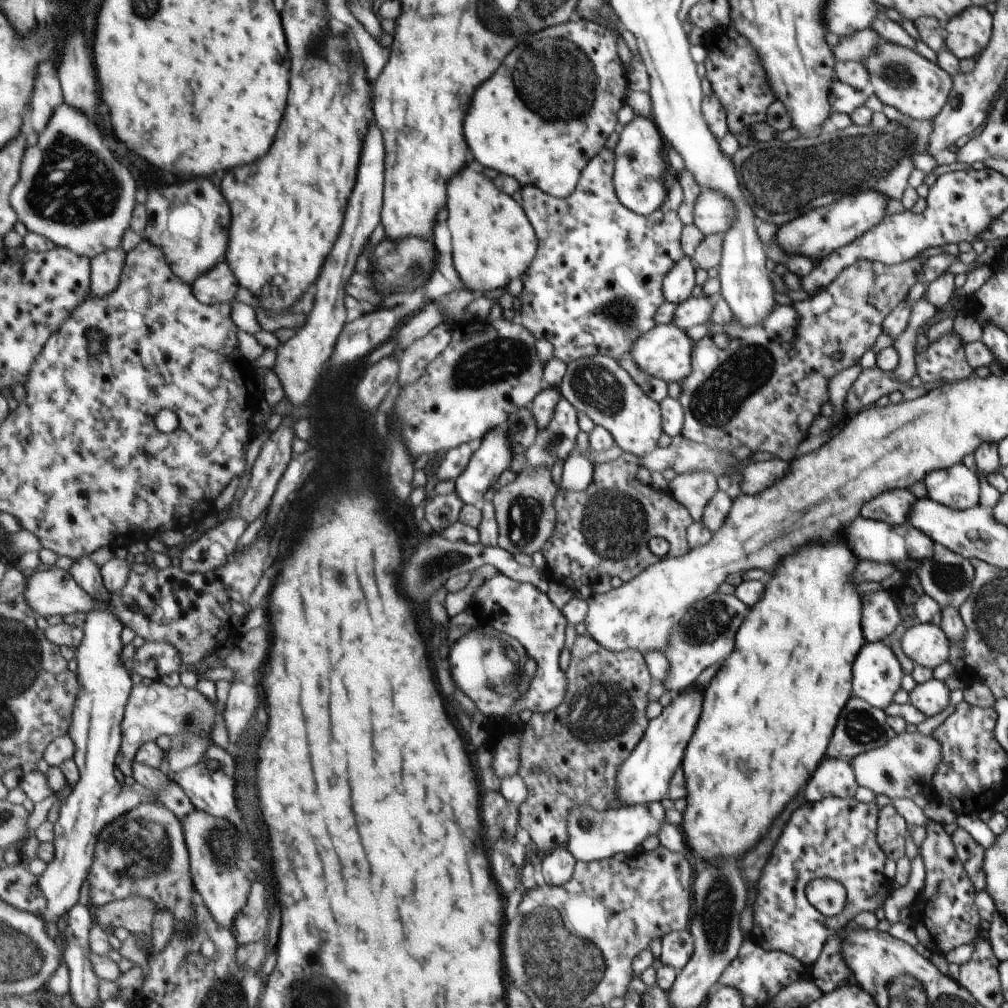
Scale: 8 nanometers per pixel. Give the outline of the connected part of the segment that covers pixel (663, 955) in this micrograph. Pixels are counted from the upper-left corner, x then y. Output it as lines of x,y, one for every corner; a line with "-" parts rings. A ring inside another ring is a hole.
688,930
673,931
660,938
660,962
678,973
692,955
693,941

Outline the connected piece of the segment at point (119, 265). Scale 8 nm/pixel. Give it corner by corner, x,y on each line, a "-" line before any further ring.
120,247
92,259
92,295
103,298
119,288
127,254

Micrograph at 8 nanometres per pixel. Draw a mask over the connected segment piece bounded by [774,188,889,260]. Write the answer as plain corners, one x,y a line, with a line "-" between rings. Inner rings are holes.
865,188
855,194
841,196
825,208
817,208
813,212
807,212
805,216
799,216
793,222
784,223
777,229
774,242
783,248
785,254
799,254
805,258
821,260
831,255
836,248
844,247
879,224
886,216
885,208
888,200
887,196
874,188

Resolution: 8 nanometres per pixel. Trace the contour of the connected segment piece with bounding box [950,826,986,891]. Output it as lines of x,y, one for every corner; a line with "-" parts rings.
959,826
950,837
955,845
957,856
961,856
961,860
965,860
964,871
969,872
969,876
973,876
973,884
977,884
977,891
983,891
986,887
982,869
984,848

